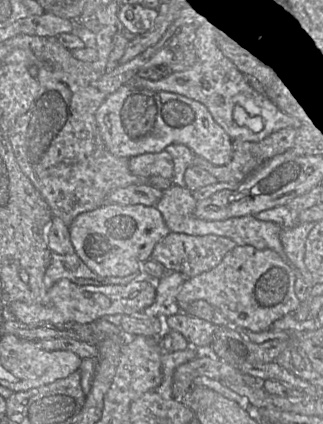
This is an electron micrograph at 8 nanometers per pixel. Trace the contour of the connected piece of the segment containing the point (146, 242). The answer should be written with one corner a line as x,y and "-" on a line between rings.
107,204
79,214
68,226
77,256
101,277
122,277
143,268
154,246
171,231
155,206

